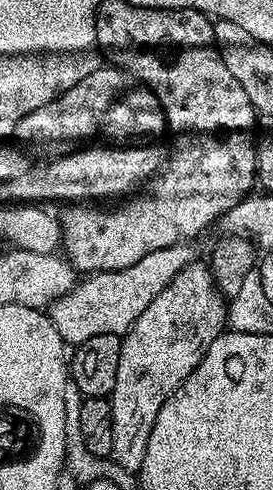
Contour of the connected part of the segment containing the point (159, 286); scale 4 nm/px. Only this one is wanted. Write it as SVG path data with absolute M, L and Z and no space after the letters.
M185 242L154 250L146 258L138 258L134 266L126 270L97 272L77 283L70 294L58 298L50 305L50 315L65 345L79 346L98 334L114 334L123 337L142 318L142 314L158 294L170 286L170 282L187 264L197 259L191 243Z

